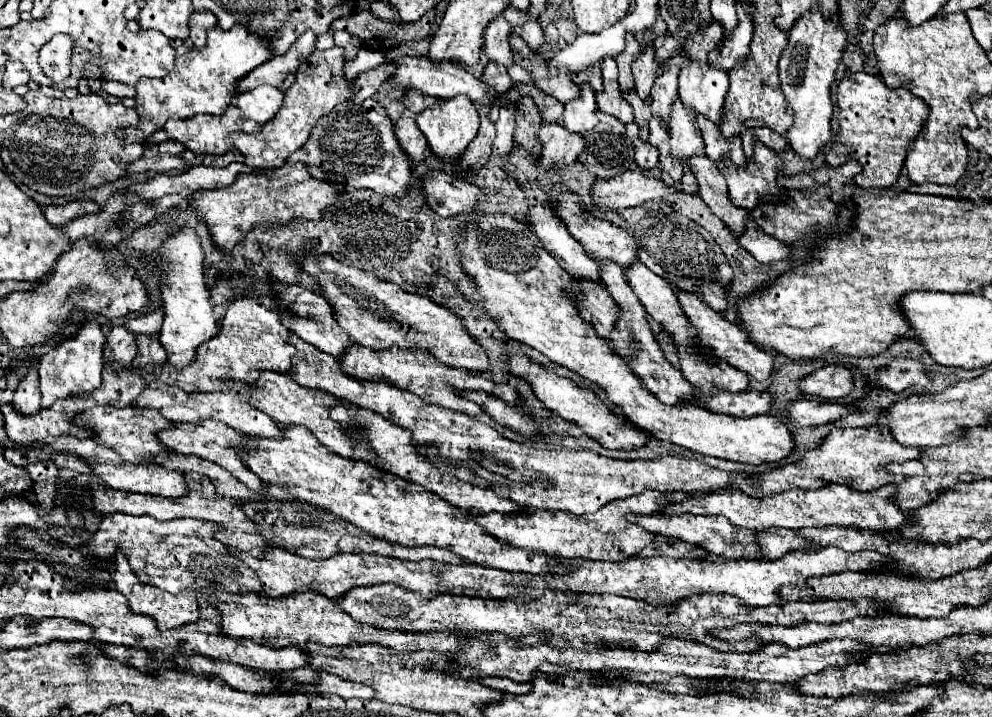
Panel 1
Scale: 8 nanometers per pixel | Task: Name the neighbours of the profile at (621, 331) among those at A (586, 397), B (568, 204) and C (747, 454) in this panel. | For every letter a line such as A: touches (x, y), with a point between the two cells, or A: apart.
A: apart
B: touches (612, 262)
C: touches (646, 387)

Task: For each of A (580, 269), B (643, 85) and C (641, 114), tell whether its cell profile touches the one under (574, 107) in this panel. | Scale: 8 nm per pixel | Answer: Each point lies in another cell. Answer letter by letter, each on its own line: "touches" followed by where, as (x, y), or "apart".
A: apart
B: apart
C: apart

